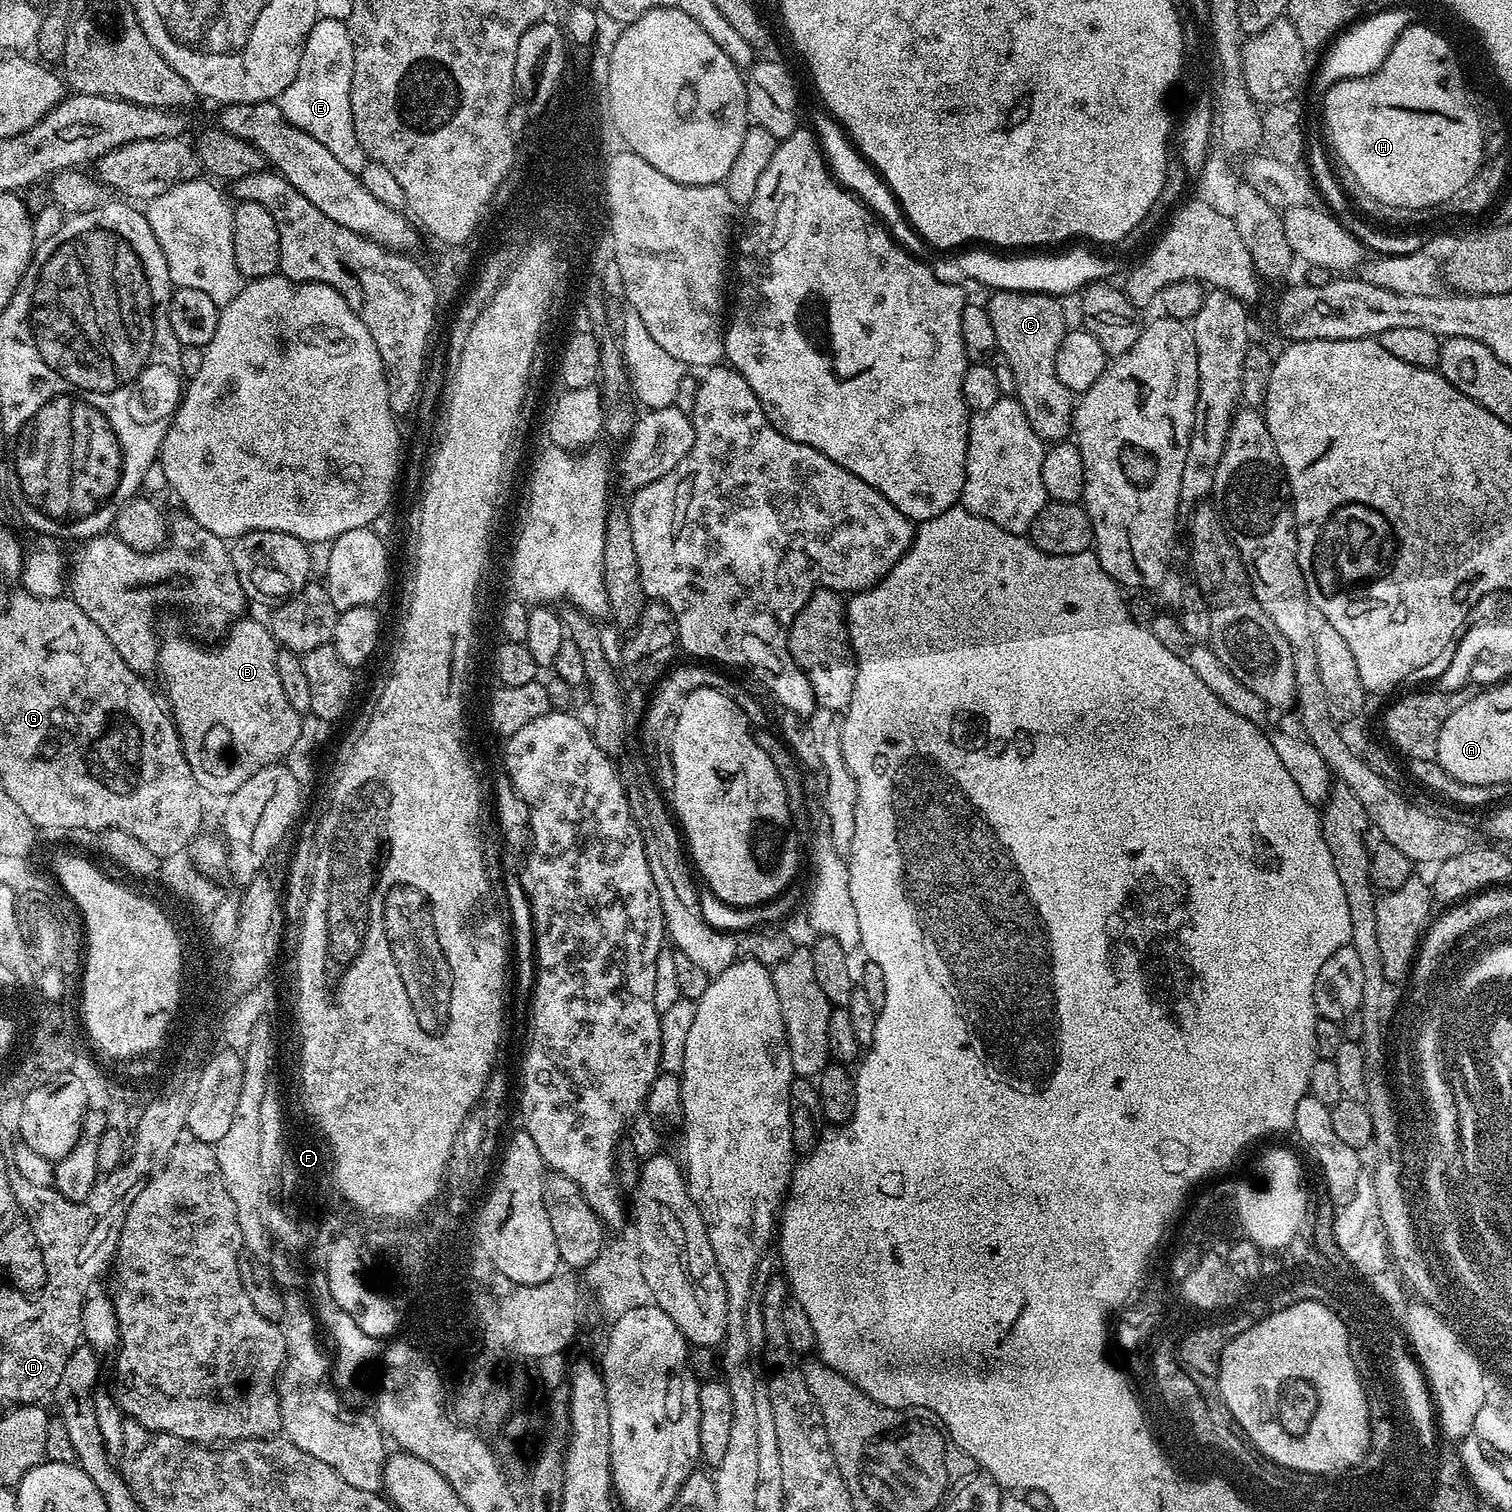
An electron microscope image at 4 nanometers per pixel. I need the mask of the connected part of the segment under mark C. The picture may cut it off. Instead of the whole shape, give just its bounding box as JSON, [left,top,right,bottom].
[986,291,1074,446]

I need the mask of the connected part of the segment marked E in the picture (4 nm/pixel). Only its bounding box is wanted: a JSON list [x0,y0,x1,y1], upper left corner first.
[278,18,366,174]

